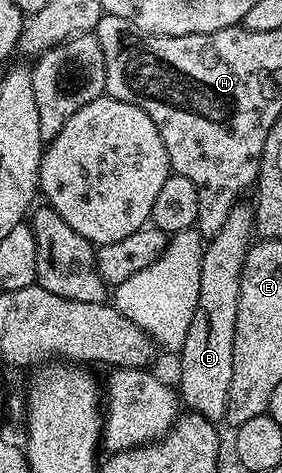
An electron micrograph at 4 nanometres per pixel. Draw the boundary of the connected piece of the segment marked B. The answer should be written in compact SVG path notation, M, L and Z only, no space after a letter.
M239 202L235 204L234 209L228 214L228 218L224 218L224 226L220 226L220 230L215 236L209 237L208 243L202 250L202 261L200 262L200 298L196 302L196 314L192 314L192 326L188 326L188 338L184 338L184 346L178 360L178 380L182 383L180 387L180 400L183 405L191 413L202 415L204 418L218 422L223 419L228 410L228 390L232 387L232 342L236 342L236 306L240 306L240 274L244 270L244 262L246 255L250 249L252 241L256 236L256 225L254 222L254 210L249 203Z

